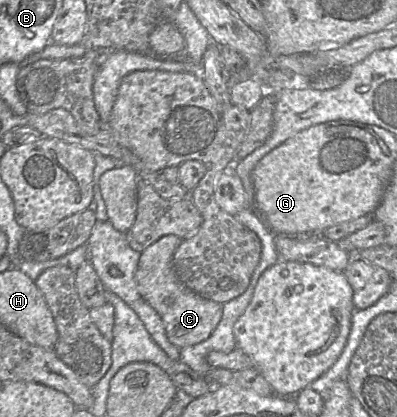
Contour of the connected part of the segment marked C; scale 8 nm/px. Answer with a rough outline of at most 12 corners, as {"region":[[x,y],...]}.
{"region":[[161,237],[141,252],[137,291],[179,349],[209,338],[222,304],[176,276],[182,239]]}

